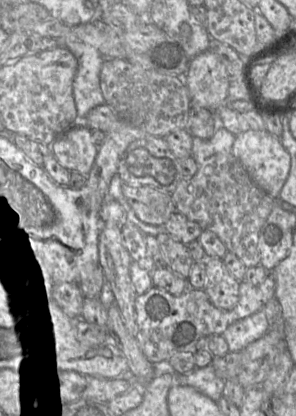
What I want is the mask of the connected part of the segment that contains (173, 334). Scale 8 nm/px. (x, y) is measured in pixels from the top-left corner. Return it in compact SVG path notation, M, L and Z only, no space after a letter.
M240 282L238 303L228 311L215 307L204 289L188 288L185 293L176 296L163 289L152 287L138 295L135 300L136 338L148 361L154 365L161 361L168 361L178 352L195 353L200 339L222 335L232 324L260 311L263 303L259 289L250 283Z

